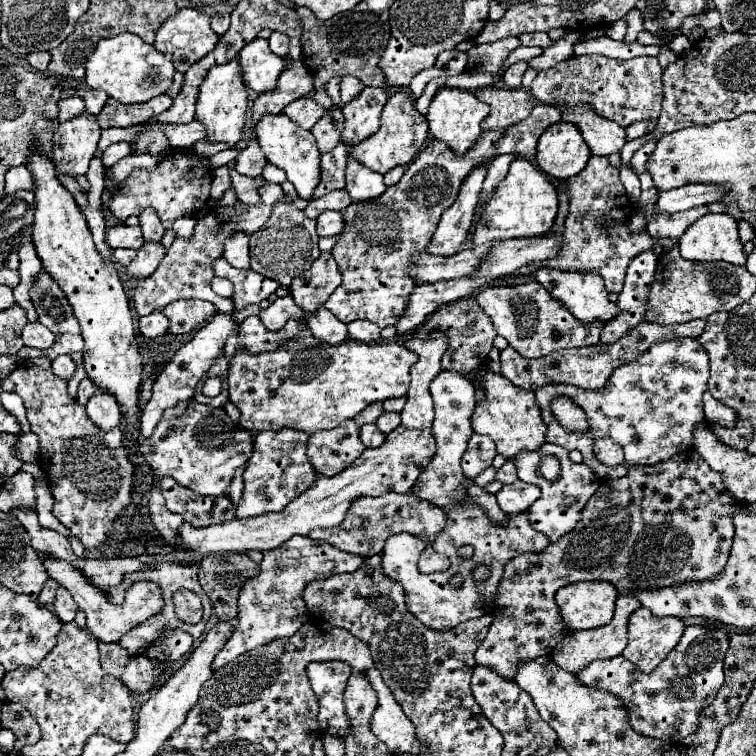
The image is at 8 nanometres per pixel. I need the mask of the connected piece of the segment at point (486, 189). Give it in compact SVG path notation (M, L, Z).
M496 155L494 161L490 163L488 167L488 175L486 175L486 181L482 185L482 191L480 191L480 201L478 201L478 209L488 201L488 197L492 195L492 191L496 189L496 185L506 177L508 173L508 165L516 159L516 155Z

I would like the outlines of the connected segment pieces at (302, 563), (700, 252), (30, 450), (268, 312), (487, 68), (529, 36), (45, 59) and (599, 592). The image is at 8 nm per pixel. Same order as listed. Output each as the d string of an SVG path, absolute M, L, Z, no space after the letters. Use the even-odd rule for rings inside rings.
M292 537L284 545L276 549L262 551L260 573L252 577L252 581L244 581L238 595L238 621L234 625L234 633L224 649L212 661L212 669L220 669L222 665L234 661L242 653L266 645L274 639L288 639L292 633L300 629L300 625L310 619L308 607L304 605L302 593L308 583L316 579L326 579L338 573L352 573L362 565L360 555L350 555L334 549L328 543L314 543L310 537Z
M706 213L694 221L678 239L684 259L692 261L728 261L744 265L744 245L738 237L736 219L726 213Z
M20 433L18 435L18 455L22 461L36 461L38 459L38 437L34 433Z
M286 295L282 299L276 299L268 309L264 309L260 313L260 319L268 329L280 329L288 319L300 321L300 317L302 317L302 311L294 305L290 295Z
M506 37L496 43L486 43L486 45L474 45L466 55L468 55L468 65L466 73L492 73L492 75L502 75L504 73L504 61L506 57L520 47L518 37Z
M526 33L526 35L520 35L520 39L524 45L536 45L540 49L548 49L556 43L554 39L548 37L548 33Z
M40 51L30 53L30 55L28 55L28 63L30 63L36 71L46 71L46 67L48 67L48 63L50 63L50 53L40 53Z
M572 583L556 593L556 603L568 631L596 629L612 621L618 591L612 583Z

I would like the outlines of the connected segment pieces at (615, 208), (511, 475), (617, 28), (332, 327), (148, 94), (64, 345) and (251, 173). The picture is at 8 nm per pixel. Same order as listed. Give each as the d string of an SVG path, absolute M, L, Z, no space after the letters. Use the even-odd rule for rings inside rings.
M590 157L588 165L582 173L562 181L562 189L568 193L568 211L570 213L564 223L564 239L562 239L560 253L550 261L526 265L526 267L518 269L516 275L528 275L536 267L552 267L552 269L562 269L562 271L592 271L592 273L600 273L604 277L606 289L610 293L620 293L628 263L644 249L652 249L656 239L652 239L646 231L642 231L642 233L628 231L626 221L630 219L630 215L634 211L632 211L630 199L624 191L624 185L618 179L618 169L612 167L606 157ZM602 215L616 217L616 221L618 221L618 227L610 235L600 231L600 223L596 219Z
M506 461L498 471L496 471L496 479L502 483L502 485L510 485L518 479L516 475L516 465L512 461Z
M620 19L620 21L616 21L614 25L610 25L608 31L606 31L606 35L608 35L610 39L614 39L614 41L622 41L624 35L626 35L626 21Z
M320 307L318 313L314 317L308 317L308 327L312 331L312 335L324 343L336 345L342 343L346 339L346 323L342 323L340 319L336 319L328 309Z
M122 33L112 39L98 43L94 53L86 61L86 83L92 89L106 91L120 103L146 103L152 97L164 95L172 87L174 63L170 55L156 51L152 45L144 43L134 33Z
M62 335L54 341L54 345L46 351L50 355L50 359L58 357L58 355L72 355L72 353L82 353L84 351L84 341L80 335Z
M252 137L250 145L246 149L242 149L240 155L236 157L236 171L244 177L258 177L262 173L264 165L266 165L266 157L264 157L256 137Z

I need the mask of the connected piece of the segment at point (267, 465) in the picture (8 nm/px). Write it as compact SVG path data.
M278 429L278 431L262 431L254 439L254 453L244 469L244 493L240 505L236 507L238 518L248 518L270 511L284 509L292 499L300 493L308 491L318 479L316 469L308 461L308 433L300 433L296 429Z

